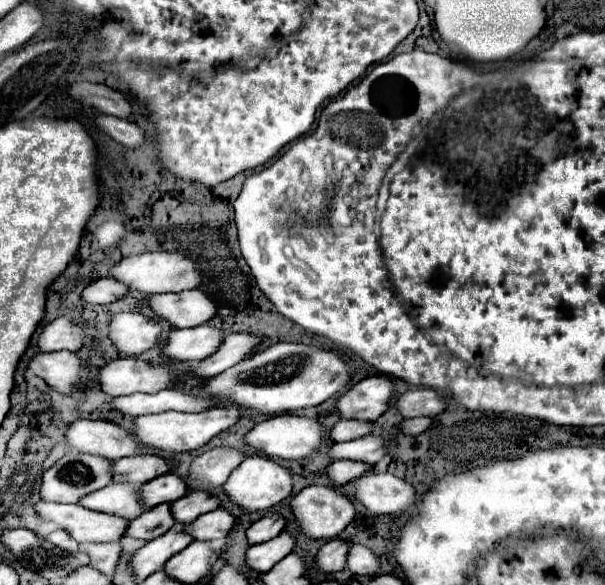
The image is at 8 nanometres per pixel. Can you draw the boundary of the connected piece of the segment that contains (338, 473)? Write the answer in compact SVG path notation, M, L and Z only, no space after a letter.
M336 459L328 465L328 475L336 485L354 481L354 477L360 477L362 473L366 473L370 469L370 465L362 463L362 461L346 461L346 459Z

